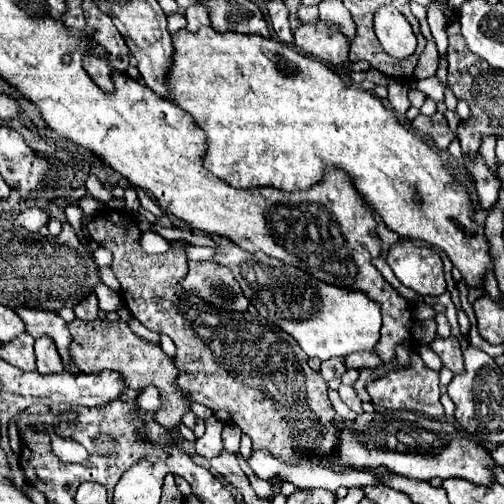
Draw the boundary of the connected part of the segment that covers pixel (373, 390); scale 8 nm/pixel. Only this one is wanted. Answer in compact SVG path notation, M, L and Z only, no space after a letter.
M411 356L411 366L397 372L399 378L381 378L367 386L367 392L371 394L371 402L379 408L387 410L413 410L421 412L429 418L443 418L443 406L439 402L439 372L433 372L423 364L419 356Z

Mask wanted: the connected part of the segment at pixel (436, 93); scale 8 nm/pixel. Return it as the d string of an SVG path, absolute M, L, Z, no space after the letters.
M432 76L423 80L417 80L417 84L413 86L415 90L421 90L425 92L429 98L433 98L437 104L445 102L445 84L437 78L437 76Z

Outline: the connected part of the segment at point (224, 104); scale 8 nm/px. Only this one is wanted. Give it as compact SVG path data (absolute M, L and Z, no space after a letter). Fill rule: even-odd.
M205 26L205 28L199 28L197 32L189 32L187 28L181 28L177 32L171 34L173 38L173 58L171 58L171 68L167 72L167 90L171 92L171 98L177 106L181 106L185 112L189 112L197 124L197 128L201 128L207 136L207 144L205 144L205 154L203 154L203 164L209 172L213 172L215 176L219 176L221 180L225 180L227 184L235 186L235 188L257 188L257 186L275 186L275 188L281 188L281 190L287 190L287 192L293 192L293 190L307 190L309 186L313 186L315 182L321 180L321 174L323 174L323 168L325 166L337 166L337 168L343 168L345 172L349 172L353 176L353 182L357 186L357 190L363 194L365 202L385 220L385 224L395 230L397 234L401 236L407 236L407 238L415 238L415 240L423 240L425 244L429 246L435 246L435 248L441 248L449 260L453 262L455 268L461 270L463 274L463 280L465 284L469 286L479 286L483 284L483 276L487 270L493 270L493 262L489 258L489 244L483 236L483 228L475 226L473 220L471 220L471 214L473 214L473 206L471 206L471 200L469 200L469 194L463 186L459 186L455 182L455 178L445 170L441 158L439 158L439 152L435 152L433 148L429 148L429 144L425 142L425 138L421 134L415 134L411 132L403 122L399 122L399 118L395 116L393 110L389 108L383 108L383 102L373 96L371 92L367 90L361 90L361 88L353 88L353 86L347 86L329 66L325 66L321 60L317 58L311 58L311 56L303 56L299 54L297 50L289 48L287 44L283 42L275 42L271 38L263 38L263 36L257 36L257 34L237 34L237 32L217 32L215 28L211 26ZM413 194L419 194L421 196L421 204L415 204L413 202Z

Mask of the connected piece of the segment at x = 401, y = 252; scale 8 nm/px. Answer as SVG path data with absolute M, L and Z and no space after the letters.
M397 242L391 246L387 262L397 280L421 296L437 298L447 288L443 276L443 262L437 250L429 246Z

